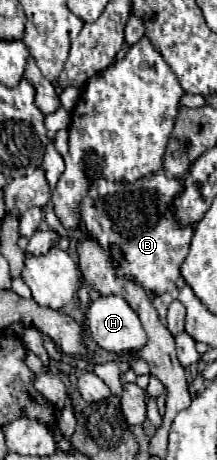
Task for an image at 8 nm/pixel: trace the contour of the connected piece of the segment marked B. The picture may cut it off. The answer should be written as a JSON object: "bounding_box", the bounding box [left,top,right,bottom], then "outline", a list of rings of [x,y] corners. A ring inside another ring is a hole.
{"bounding_box":[81,169,193,293],"outline":[[[163,169],[157,171],[157,175],[127,185],[109,183],[95,171],[89,173],[93,175],[93,187],[85,197],[85,203],[81,203],[81,231],[95,237],[103,247],[117,245],[125,255],[125,263],[117,267],[119,273],[135,279],[147,293],[173,291],[193,237],[193,229],[177,227],[177,223],[173,223],[173,213],[169,211],[169,199],[181,191],[181,181],[167,179]]]}

